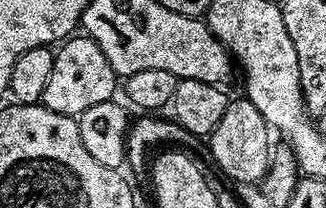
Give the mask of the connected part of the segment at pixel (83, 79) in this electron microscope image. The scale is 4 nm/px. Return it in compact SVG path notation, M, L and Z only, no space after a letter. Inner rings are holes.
M87 36L70 37L56 47L51 68L51 80L47 80L47 88L43 88L40 105L51 108L51 112L59 112L70 116L79 116L87 108L95 108L95 104L103 104L118 93L119 79L117 73L107 64L107 56Z

